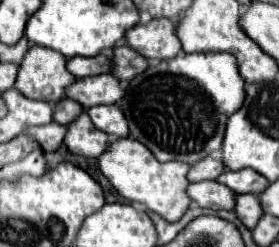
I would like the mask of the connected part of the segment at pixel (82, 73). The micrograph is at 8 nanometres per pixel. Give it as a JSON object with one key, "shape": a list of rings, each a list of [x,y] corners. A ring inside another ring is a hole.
{"shape":[[[96,55],[96,57],[72,57],[66,61],[66,69],[74,77],[88,77],[88,75],[100,75],[110,71],[110,57],[108,55]]]}

